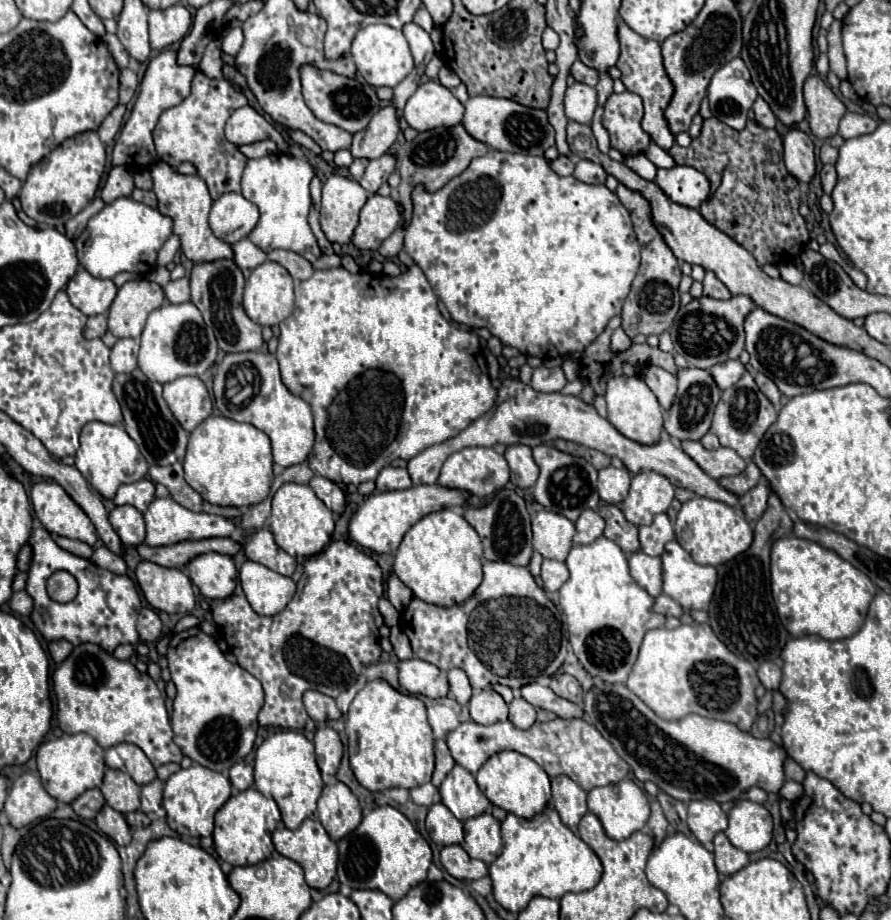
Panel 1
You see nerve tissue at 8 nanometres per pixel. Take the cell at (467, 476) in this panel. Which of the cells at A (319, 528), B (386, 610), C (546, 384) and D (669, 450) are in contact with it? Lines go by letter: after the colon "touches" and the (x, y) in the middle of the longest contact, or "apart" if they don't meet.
A: apart
B: apart
C: apart
D: touches (457, 451)

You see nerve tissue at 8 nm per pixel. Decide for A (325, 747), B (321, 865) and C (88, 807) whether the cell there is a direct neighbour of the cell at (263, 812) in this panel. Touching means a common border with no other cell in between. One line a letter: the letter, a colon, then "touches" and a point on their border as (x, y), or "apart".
A: apart
B: touches (271, 837)
C: apart

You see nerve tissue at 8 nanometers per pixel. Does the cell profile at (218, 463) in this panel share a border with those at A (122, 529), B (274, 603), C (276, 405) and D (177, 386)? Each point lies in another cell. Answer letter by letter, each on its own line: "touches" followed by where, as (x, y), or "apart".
A: apart
B: apart
C: touches (255, 427)
D: touches (201, 422)

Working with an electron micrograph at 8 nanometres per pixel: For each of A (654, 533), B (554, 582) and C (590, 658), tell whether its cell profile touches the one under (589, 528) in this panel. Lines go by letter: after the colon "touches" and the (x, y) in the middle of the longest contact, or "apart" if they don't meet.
A: apart
B: apart
C: touches (588, 543)

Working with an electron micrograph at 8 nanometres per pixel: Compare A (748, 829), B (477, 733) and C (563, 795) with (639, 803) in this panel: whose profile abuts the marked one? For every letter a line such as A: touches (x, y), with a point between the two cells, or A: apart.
A: apart
B: touches (606, 785)
C: touches (586, 802)

